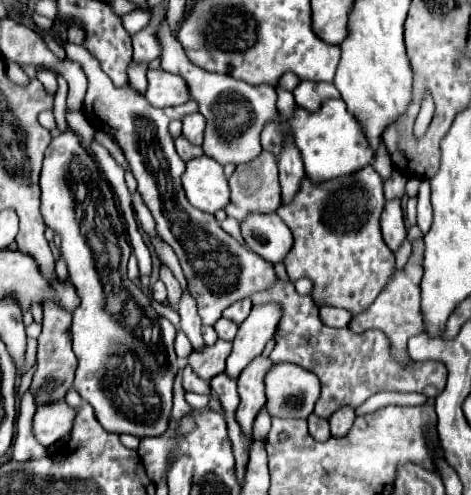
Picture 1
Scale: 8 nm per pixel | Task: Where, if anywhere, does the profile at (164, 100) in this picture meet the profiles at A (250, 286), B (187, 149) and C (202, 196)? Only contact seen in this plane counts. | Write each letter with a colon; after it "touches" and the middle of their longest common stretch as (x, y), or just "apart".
A: touches (162, 107)
B: apart
C: apart

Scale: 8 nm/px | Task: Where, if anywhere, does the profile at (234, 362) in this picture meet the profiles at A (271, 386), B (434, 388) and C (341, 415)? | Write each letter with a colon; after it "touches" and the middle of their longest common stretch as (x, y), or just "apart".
A: apart
B: touches (280, 306)
C: apart

